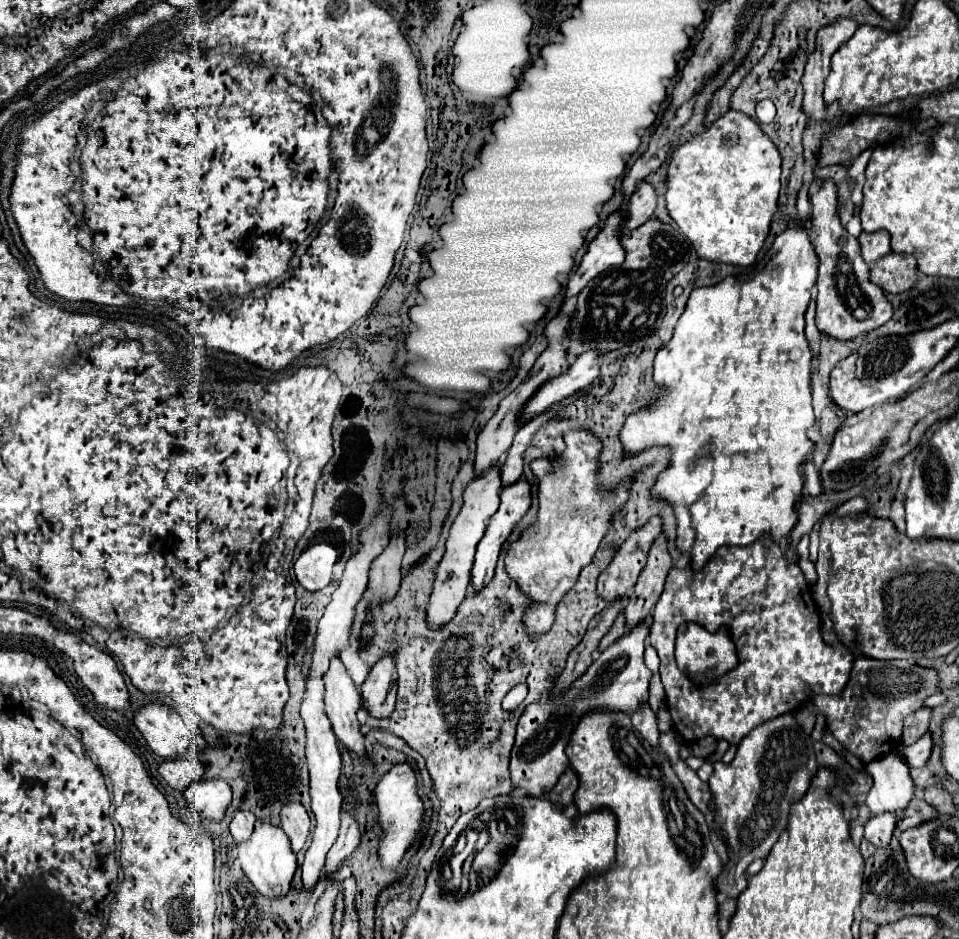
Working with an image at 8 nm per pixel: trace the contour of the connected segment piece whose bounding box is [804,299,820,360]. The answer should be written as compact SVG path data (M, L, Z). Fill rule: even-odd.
M811 299L805 313L805 336L810 342L813 359L816 360L820 348L820 332L815 324L816 301Z

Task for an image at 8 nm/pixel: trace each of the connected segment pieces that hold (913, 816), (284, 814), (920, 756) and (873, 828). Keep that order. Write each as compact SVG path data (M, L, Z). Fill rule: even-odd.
M912 800L908 804L908 808L904 810L904 814L898 814L898 830L908 830L908 828L916 828L928 820L938 818L938 812L924 800Z
M288 804L282 808L280 818L282 818L282 830L290 838L292 850L298 854L310 834L310 826L312 826L310 816L302 804Z
M924 734L914 746L900 746L896 748L896 752L906 752L906 760L910 760L910 766L912 768L924 768L926 762L930 760L930 754L932 754L932 734Z
M884 812L878 816L872 816L864 826L864 836L878 848L888 848L892 834L896 830L896 814Z

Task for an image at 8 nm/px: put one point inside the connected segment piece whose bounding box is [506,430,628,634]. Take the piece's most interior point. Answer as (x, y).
(546, 561)

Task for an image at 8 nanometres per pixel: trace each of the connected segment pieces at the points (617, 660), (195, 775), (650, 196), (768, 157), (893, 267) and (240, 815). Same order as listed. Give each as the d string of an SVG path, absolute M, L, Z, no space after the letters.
M640 624L622 636L616 644L608 646L598 660L594 660L588 670L578 676L568 688L558 694L550 694L540 702L532 702L524 708L518 730L516 744L512 748L510 774L516 788L524 788L530 796L546 796L560 774L570 766L566 756L566 746L572 738L576 724L588 712L624 712L634 714L640 706L648 704L648 684L652 672L644 664L644 640L648 636L648 626Z
M178 758L178 760L166 760L160 768L158 768L160 776L170 784L170 788L184 792L192 782L200 780L204 770L200 764L190 762L188 758Z
M642 182L638 186L638 192L634 192L628 208L628 220L626 230L634 230L638 224L644 224L654 216L656 210L656 190L650 182Z
M730 110L720 120L716 120L704 134L682 140L668 164L666 206L672 220L692 242L700 258L720 264L738 264L742 268L756 262L756 256L768 238L772 216L778 212L780 166L782 158L776 146L768 140L758 122L742 116L740 112Z
M892 252L872 266L870 280L890 294L902 294L918 284L918 264L914 256L898 256Z
M236 812L232 822L230 822L232 838L238 844L246 842L252 836L252 832L254 832L254 824L256 824L256 816L252 812Z

